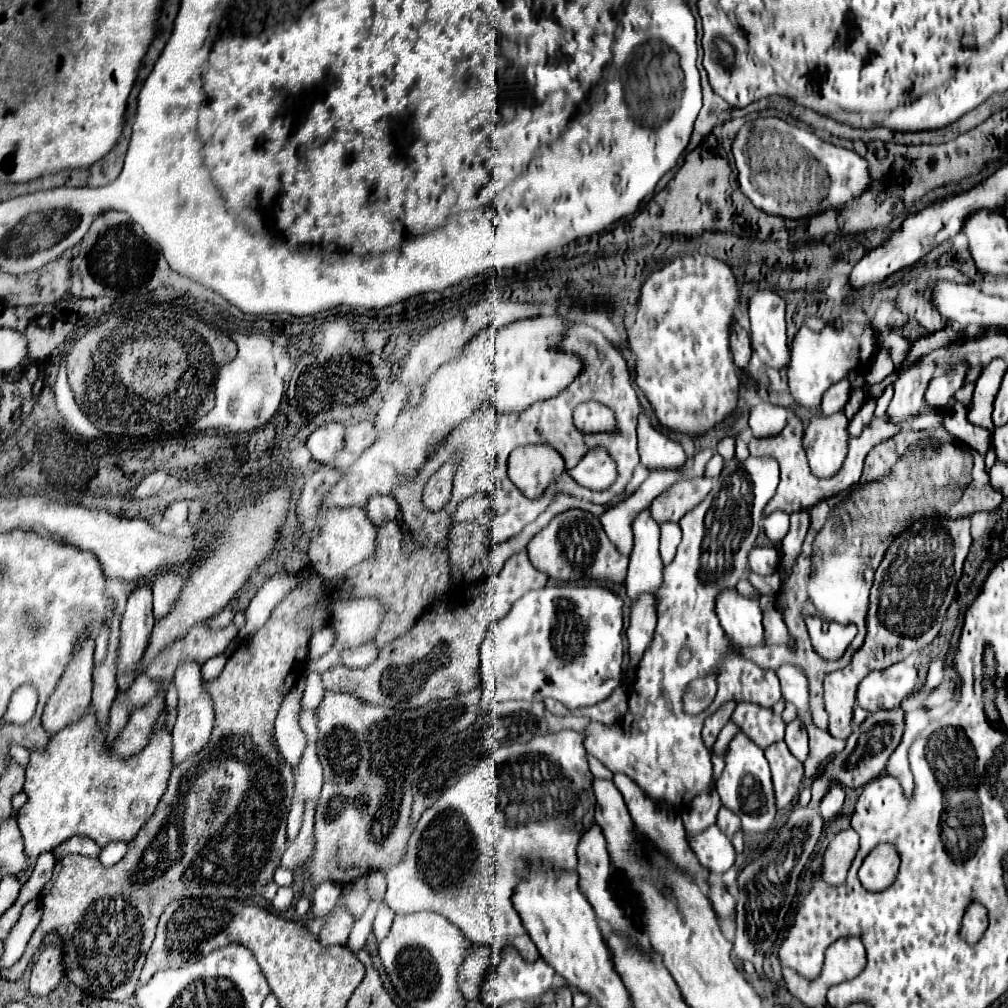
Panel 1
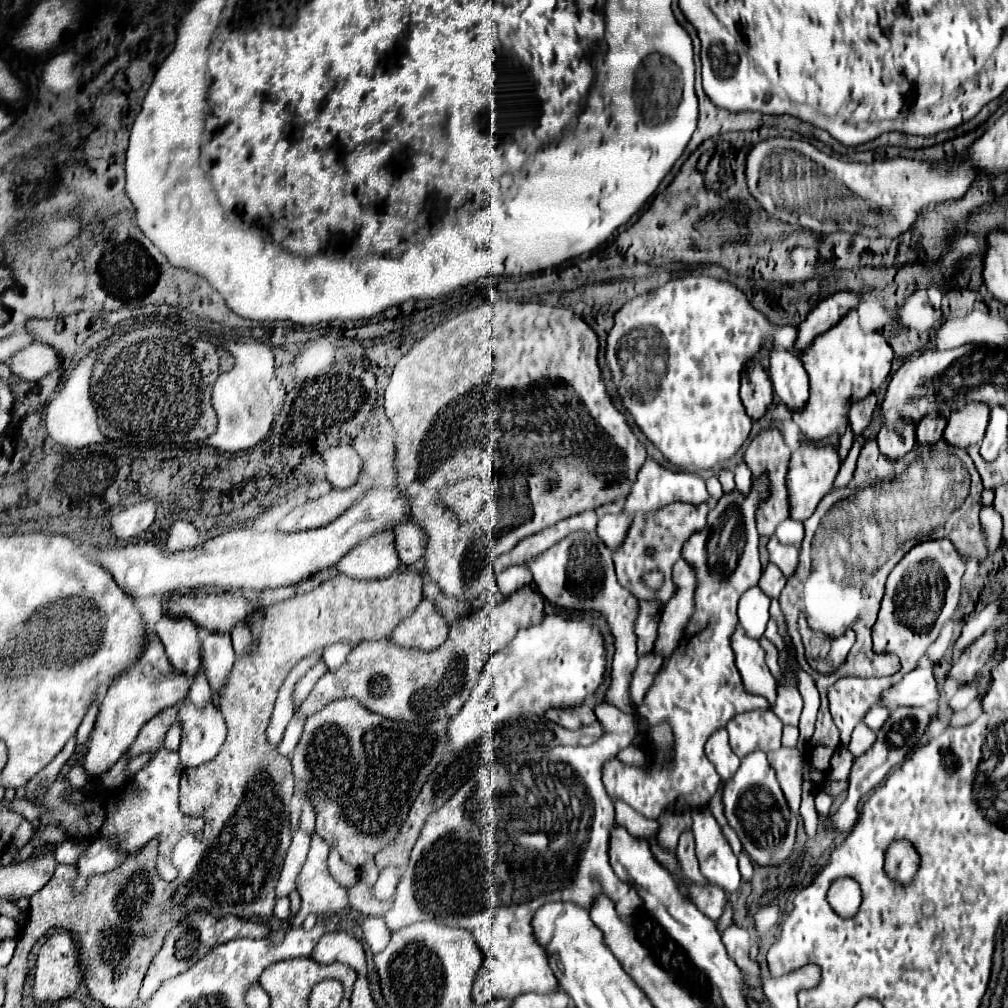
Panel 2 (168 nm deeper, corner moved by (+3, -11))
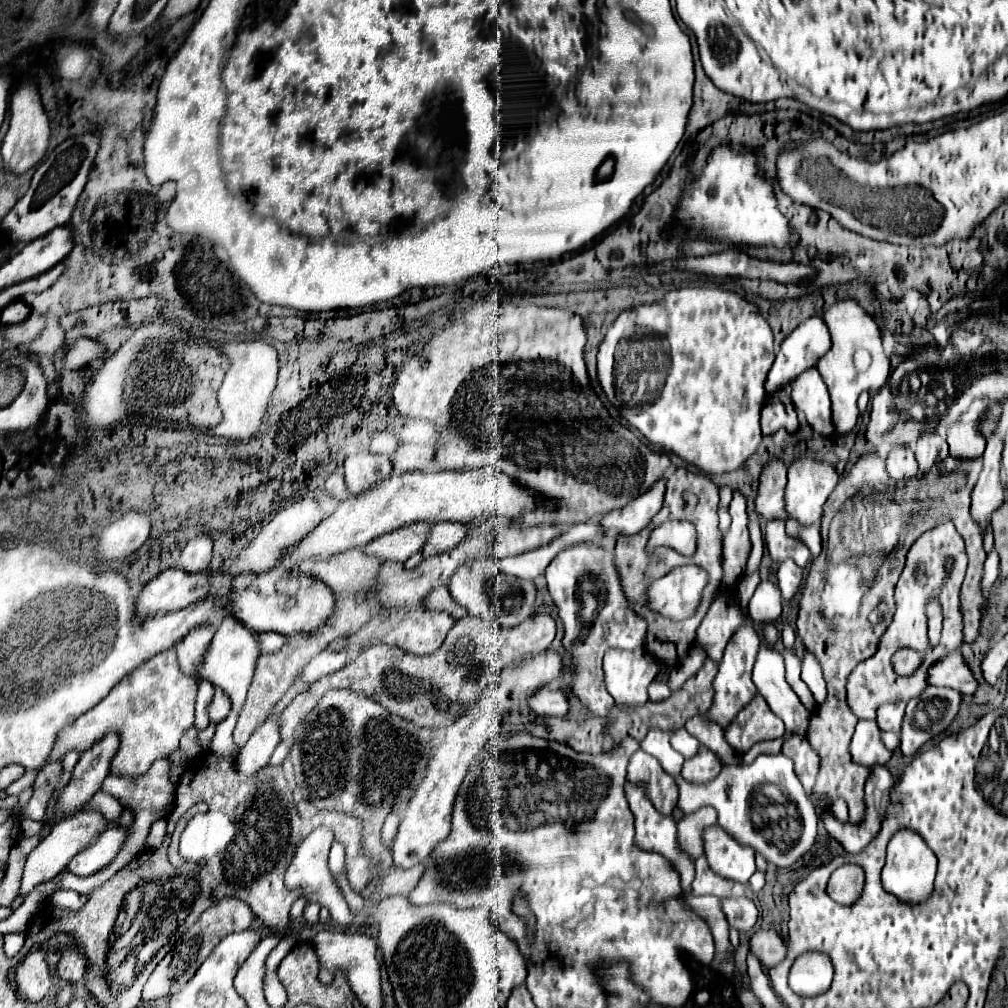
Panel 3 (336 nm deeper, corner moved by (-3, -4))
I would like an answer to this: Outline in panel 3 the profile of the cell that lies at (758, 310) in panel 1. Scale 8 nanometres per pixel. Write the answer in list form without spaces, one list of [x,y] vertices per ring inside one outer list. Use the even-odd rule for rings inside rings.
[[[807,369],[803,377],[797,377],[791,385],[791,401],[795,409],[803,411],[807,423],[819,435],[833,435],[831,427],[831,401],[823,379],[817,369]]]

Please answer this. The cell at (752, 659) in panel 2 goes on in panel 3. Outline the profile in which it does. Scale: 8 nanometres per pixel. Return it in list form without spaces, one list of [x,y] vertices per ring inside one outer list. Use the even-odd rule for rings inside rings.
[[[761,645],[757,661],[753,667],[753,683],[757,691],[765,697],[771,711],[783,719],[787,729],[797,731],[799,735],[807,733],[809,711],[801,705],[799,697],[785,681],[783,657],[775,647]]]

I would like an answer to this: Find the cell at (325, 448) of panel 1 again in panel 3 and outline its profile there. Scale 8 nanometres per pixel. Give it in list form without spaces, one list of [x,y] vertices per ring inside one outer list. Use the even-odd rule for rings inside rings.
[[[355,453],[345,457],[345,485],[357,495],[371,485],[383,481],[391,475],[391,461],[387,455],[371,455],[371,453]]]

